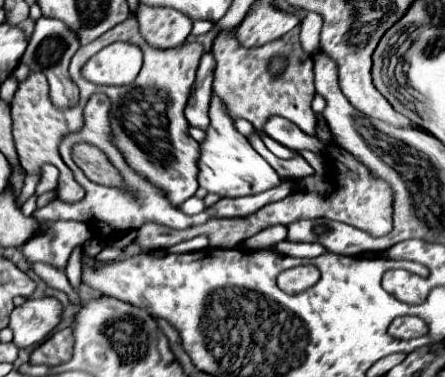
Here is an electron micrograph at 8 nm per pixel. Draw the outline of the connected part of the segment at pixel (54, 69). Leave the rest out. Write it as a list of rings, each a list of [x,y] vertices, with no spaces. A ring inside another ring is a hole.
[[[40,17],[36,21],[34,33],[28,41],[28,47],[20,59],[20,63],[28,65],[30,71],[42,71],[48,77],[50,83],[50,99],[56,107],[76,107],[78,105],[78,91],[64,91],[64,85],[70,85],[70,75],[68,75],[68,63],[70,57],[76,53],[76,49],[80,47],[76,35],[58,19],[48,19],[48,17]]]

